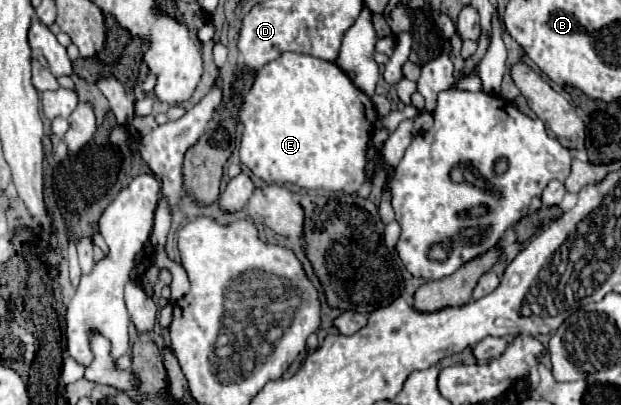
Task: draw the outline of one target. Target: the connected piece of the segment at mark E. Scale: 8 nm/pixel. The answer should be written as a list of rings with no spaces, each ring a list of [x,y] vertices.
[[[283,52],[257,72],[245,96],[239,120],[245,126],[241,138],[241,162],[267,184],[295,184],[299,188],[323,188],[333,192],[357,192],[365,180],[365,150],[377,112],[367,94],[335,64],[301,52]]]

